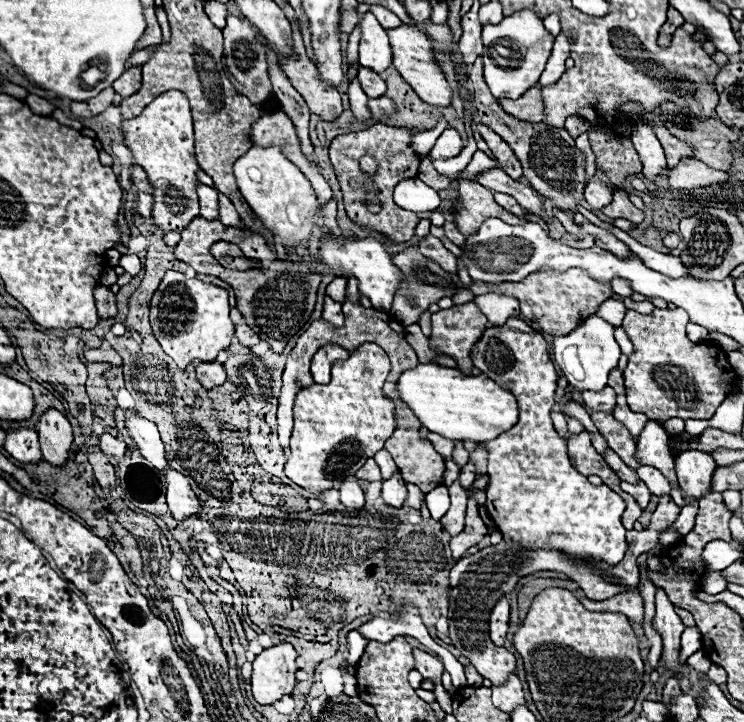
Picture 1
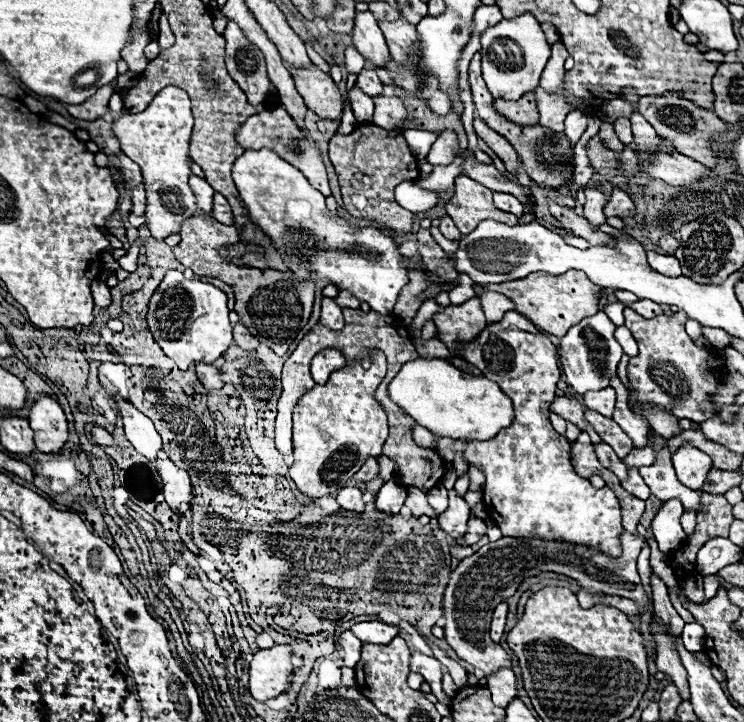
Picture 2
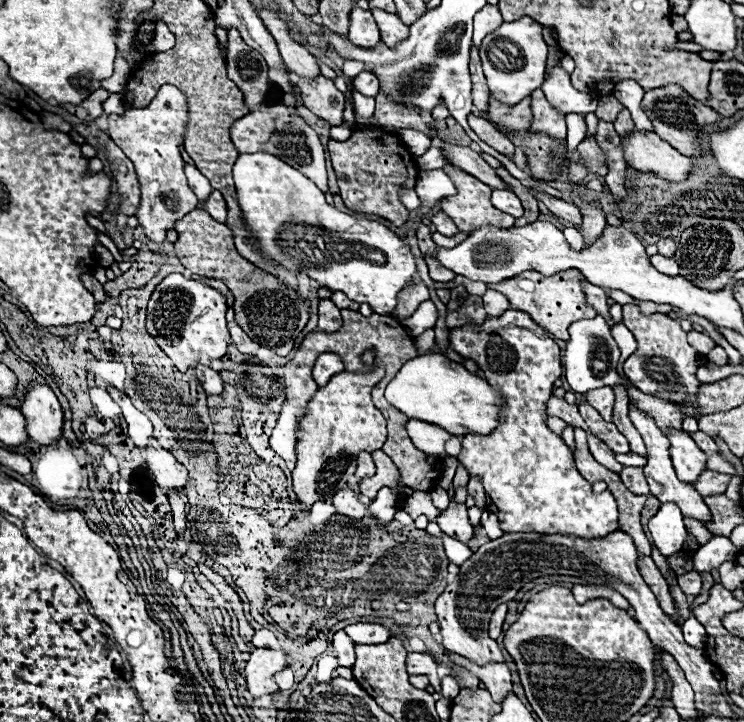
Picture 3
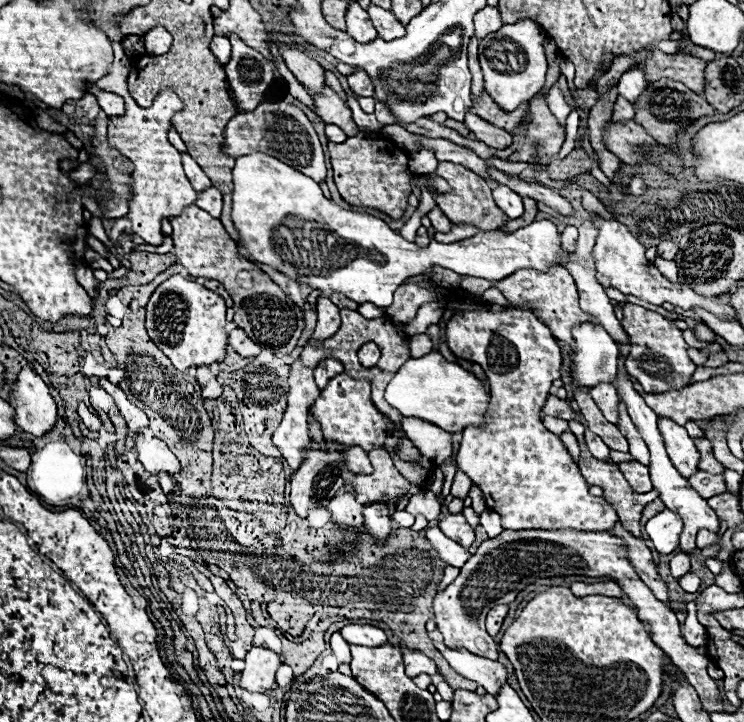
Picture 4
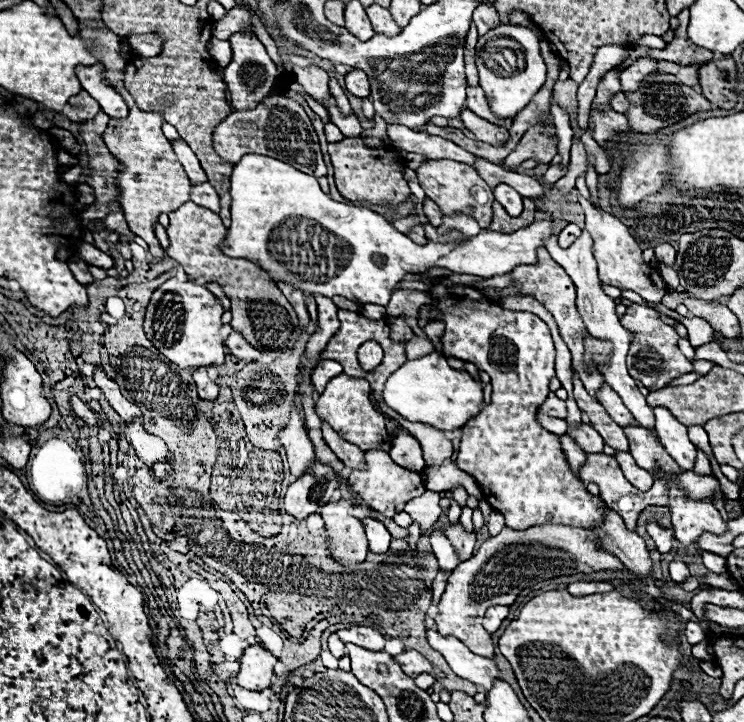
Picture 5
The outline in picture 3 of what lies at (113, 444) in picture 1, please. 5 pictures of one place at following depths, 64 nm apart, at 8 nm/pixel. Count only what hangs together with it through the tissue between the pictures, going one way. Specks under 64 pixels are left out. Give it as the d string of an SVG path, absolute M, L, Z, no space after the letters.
M86 416L84 424L86 424L86 432L88 432L88 436L94 438L94 440L98 440L98 438L106 432L104 426L102 426L102 422L100 422L98 418L94 418L94 416Z

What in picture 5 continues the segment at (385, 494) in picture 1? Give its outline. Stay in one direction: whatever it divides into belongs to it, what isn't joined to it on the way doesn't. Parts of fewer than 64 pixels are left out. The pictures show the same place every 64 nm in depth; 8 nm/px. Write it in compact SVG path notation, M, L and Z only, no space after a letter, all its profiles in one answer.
M364 518L364 528L366 528L366 536L370 542L370 552L374 554L384 554L390 550L390 532L386 530L386 526L374 518Z

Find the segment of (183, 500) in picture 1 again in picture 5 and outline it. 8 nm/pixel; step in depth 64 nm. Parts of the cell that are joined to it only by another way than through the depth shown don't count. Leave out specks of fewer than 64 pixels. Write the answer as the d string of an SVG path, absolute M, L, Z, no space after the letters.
M138 420L124 422L124 424L122 424L122 434L124 434L124 438L132 444L132 448L134 448L136 454L138 454L138 458L140 458L146 466L152 466L152 464L158 462L158 460L162 460L162 462L170 462L170 460L172 460L170 452L166 450L166 444L164 444L160 438L148 434Z

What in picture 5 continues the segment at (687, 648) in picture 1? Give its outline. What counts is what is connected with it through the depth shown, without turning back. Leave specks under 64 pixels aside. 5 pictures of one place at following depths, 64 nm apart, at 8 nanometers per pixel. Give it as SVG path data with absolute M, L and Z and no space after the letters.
M686 622L686 628L684 628L684 636L686 636L686 640L688 640L688 644L700 644L704 638L706 638L706 634L704 634L704 630L698 626L698 624L694 624L694 622Z

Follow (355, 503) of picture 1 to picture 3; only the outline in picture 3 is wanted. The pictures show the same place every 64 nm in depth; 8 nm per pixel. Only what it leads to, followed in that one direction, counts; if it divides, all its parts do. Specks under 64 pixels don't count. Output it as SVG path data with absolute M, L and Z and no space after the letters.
M340 490L334 494L332 498L334 508L338 510L338 514L346 516L346 518L354 518L354 520L362 520L366 514L366 506L358 500L358 496L354 494L354 490Z

